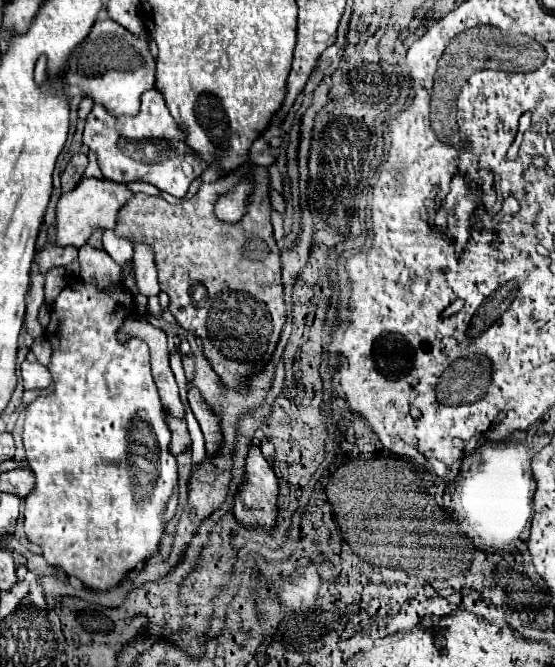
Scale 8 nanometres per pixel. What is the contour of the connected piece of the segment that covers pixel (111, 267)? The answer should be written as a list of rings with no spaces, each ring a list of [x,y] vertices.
[[[90,245],[80,247],[80,275],[84,279],[102,279],[102,283],[106,283],[106,279],[114,279],[114,283],[120,283],[120,265],[112,261],[112,257],[100,249],[94,249]]]

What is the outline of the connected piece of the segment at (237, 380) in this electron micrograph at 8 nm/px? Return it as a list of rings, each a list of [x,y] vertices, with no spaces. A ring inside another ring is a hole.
[[[244,165],[232,171],[230,175],[222,177],[216,183],[202,183],[200,191],[192,199],[184,199],[178,205],[166,203],[162,197],[152,197],[146,193],[136,193],[118,213],[118,223],[114,231],[120,237],[126,237],[134,243],[148,243],[156,253],[158,263],[158,277],[160,289],[170,297],[170,313],[176,317],[180,327],[194,333],[202,339],[204,355],[212,369],[228,383],[230,387],[242,387],[244,379],[260,371],[274,347],[278,343],[282,325],[286,321],[284,309],[284,293],[282,293],[282,279],[280,279],[280,249],[272,237],[272,223],[270,223],[270,197],[268,197],[268,169],[258,165]],[[248,181],[252,187],[250,203],[246,203],[246,213],[236,223],[226,223],[216,219],[214,205],[218,197],[226,195],[232,187]]]

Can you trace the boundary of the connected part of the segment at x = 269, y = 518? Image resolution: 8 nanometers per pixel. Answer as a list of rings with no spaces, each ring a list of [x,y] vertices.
[[[256,443],[246,457],[244,483],[234,495],[234,515],[244,525],[272,527],[276,519],[276,475]]]

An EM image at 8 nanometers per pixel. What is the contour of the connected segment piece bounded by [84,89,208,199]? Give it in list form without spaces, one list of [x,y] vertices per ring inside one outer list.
[[[158,89],[144,91],[140,113],[134,117],[114,117],[104,105],[94,105],[86,117],[84,145],[98,155],[98,165],[106,179],[116,183],[146,181],[180,199],[190,183],[208,169],[208,161],[186,145],[186,135],[172,119]]]

